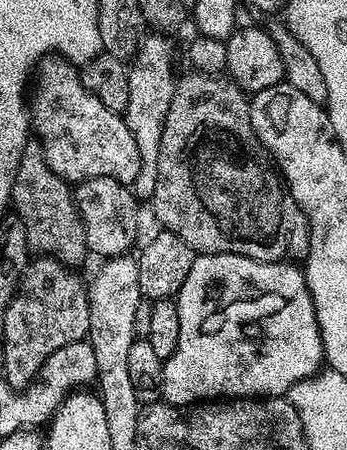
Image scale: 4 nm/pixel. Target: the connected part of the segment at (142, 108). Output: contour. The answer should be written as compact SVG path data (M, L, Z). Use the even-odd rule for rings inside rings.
M149 32L137 43L137 52L128 63L127 108L123 115L131 136L135 136L135 148L139 148L141 163L139 176L131 183L138 199L152 199L159 164L159 144L163 140L163 128L167 120L167 108L171 108L171 96L177 87L178 75L173 74L173 46L164 33Z

